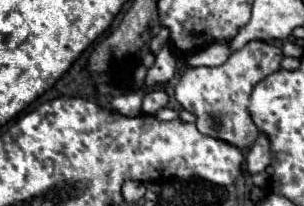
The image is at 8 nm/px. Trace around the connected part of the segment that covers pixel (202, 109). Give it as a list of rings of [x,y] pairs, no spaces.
[[[250,42],[244,48],[230,54],[230,58],[214,68],[194,68],[186,70],[174,88],[176,100],[180,106],[196,116],[196,128],[200,134],[228,142],[236,148],[250,148],[256,138],[258,130],[248,114],[248,94],[252,88],[266,78],[268,74],[280,70],[280,60],[284,58],[282,50],[274,44],[266,42]]]

